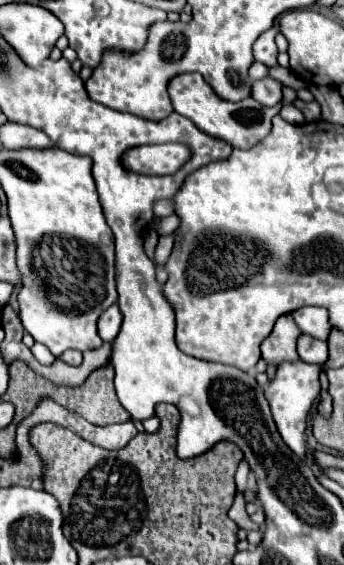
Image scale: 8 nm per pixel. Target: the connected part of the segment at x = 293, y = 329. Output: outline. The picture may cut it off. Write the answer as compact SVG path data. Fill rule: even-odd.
M284 315L276 321L272 333L261 344L261 356L266 365L280 365L284 361L300 361L296 353L296 339L300 337L300 329L292 315Z

